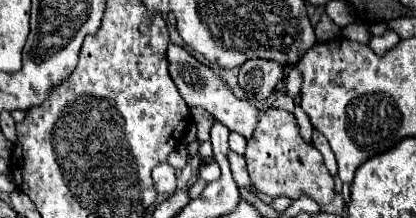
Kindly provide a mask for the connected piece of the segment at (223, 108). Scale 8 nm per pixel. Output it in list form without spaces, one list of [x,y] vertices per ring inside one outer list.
[[[170,44],[170,48],[168,48],[168,62],[170,62],[170,76],[172,76],[174,84],[178,86],[178,92],[182,94],[182,98],[184,98],[184,102],[188,106],[198,106],[198,108],[208,110],[216,120],[224,122],[230,130],[240,132],[244,138],[252,136],[252,132],[256,128],[256,122],[258,122],[258,114],[260,114],[258,108],[254,108],[248,102],[238,100],[230,92],[230,88],[218,76],[214,76],[214,72],[208,66],[200,64],[184,48],[180,48],[176,44]]]

